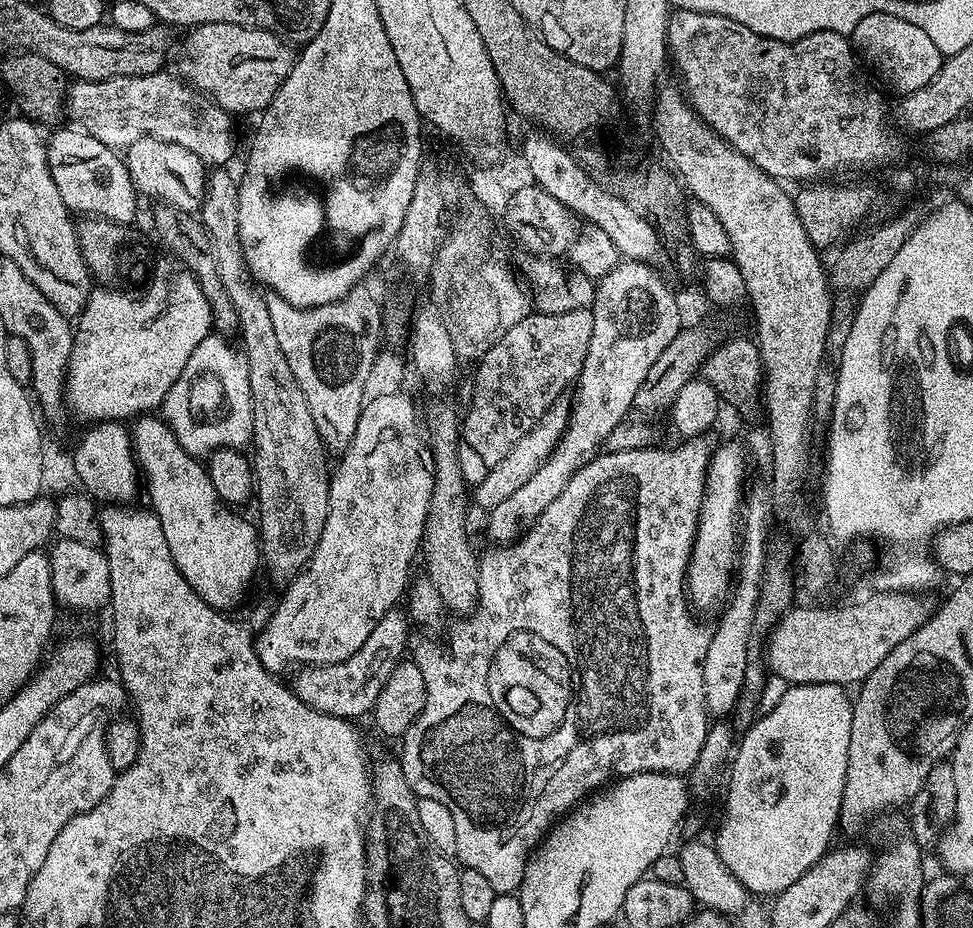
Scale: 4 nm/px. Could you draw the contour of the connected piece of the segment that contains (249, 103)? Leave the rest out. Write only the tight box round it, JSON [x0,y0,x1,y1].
[175,22,294,114]

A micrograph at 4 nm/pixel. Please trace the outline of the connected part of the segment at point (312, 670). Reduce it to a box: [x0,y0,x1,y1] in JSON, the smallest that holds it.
[291,607,410,722]

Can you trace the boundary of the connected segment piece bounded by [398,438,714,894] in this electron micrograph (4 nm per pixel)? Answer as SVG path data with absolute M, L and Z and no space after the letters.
M688 438L676 449L653 446L621 452L605 451L593 456L586 466L577 470L574 478L570 478L566 490L562 490L562 494L546 506L533 528L519 540L507 546L493 547L493 552L479 557L480 602L472 613L457 619L457 624L447 629L448 645L443 648L436 638L420 638L424 640L411 645L410 658L418 670L422 670L422 678L426 682L426 706L422 706L422 714L418 714L415 722L404 731L404 749L398 753L400 769L417 797L434 798L444 803L450 814L454 814L454 827L458 833L455 859L463 867L479 870L489 880L490 886L494 886L496 893L519 893L528 857L544 839L548 829L613 778L633 776L639 772L688 774L694 762L698 762L698 753L702 751L702 742L706 742L710 725L704 685L710 632L692 617L693 609L686 595L686 577L700 522L708 463L714 449L706 441L704 438Z

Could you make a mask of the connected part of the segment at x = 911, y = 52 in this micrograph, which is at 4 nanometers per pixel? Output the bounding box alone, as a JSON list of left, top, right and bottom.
[850,14,942,94]

